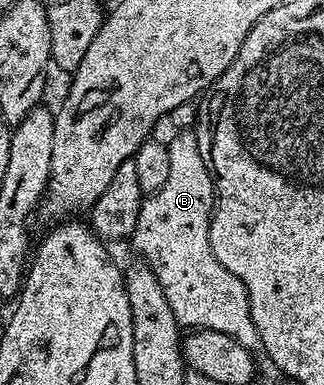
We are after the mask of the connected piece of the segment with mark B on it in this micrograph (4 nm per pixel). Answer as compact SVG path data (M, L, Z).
M184 130L178 133L172 140L169 139L167 150L169 152L168 180L164 184L164 188L160 188L155 194L143 197L142 207L140 208L140 220L136 220L136 228L132 235L134 250L138 253L135 255L146 263L148 269L156 276L156 280L160 280L160 288L168 300L168 305L172 308L172 316L176 316L179 327L224 332L224 336L232 336L237 342L244 344L244 348L248 348L251 352L261 351L262 341L260 340L260 332L256 332L256 324L252 324L252 312L248 304L248 292L241 280L236 276L232 276L232 272L228 272L228 268L224 268L224 264L220 264L220 260L216 260L216 256L210 247L210 217L214 215L215 199L214 175L210 172L210 164L205 156L203 147L201 150L200 142L192 131Z

